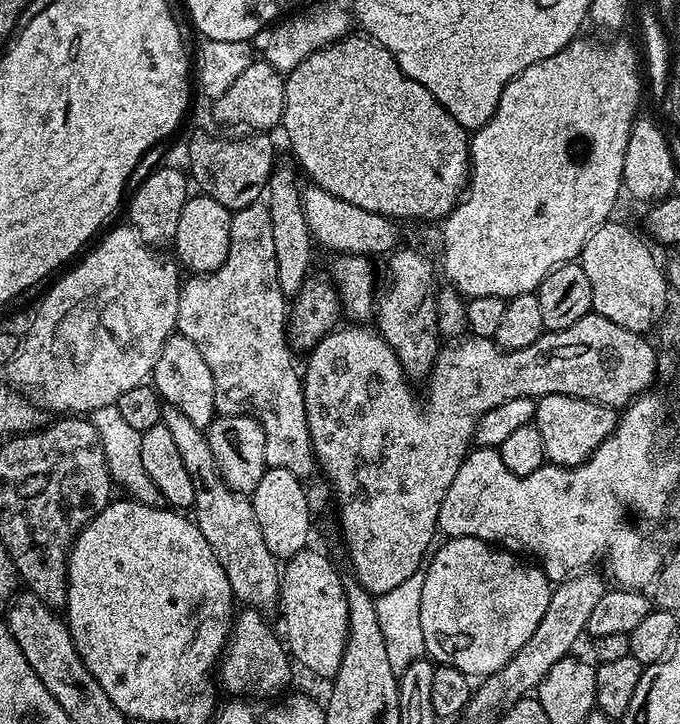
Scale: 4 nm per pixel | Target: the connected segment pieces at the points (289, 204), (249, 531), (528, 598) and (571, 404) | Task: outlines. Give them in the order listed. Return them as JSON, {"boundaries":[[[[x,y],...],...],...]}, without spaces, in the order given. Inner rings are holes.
{"boundaries":[[[[273,167],[272,176],[268,179],[266,203],[270,210],[270,224],[274,226],[274,258],[278,262],[278,286],[282,286],[285,298],[291,298],[302,291],[304,279],[313,271],[314,241],[306,226],[306,214],[302,210],[302,184],[296,181],[297,169],[280,167]]],[[[164,404],[160,419],[174,437],[178,454],[182,454],[182,462],[194,482],[194,523],[198,530],[202,530],[202,538],[210,542],[210,550],[214,550],[214,558],[218,558],[222,570],[226,570],[233,597],[250,608],[275,609],[280,598],[282,568],[276,557],[270,554],[266,538],[262,538],[262,529],[258,526],[258,518],[254,518],[251,499],[245,493],[234,491],[222,478],[205,429],[194,426],[182,410],[169,404]]],[[[465,536],[445,539],[439,550],[431,553],[423,569],[422,638],[425,653],[437,665],[449,664],[470,678],[483,678],[501,672],[506,662],[526,646],[530,634],[538,630],[538,622],[542,622],[542,614],[546,614],[550,606],[554,584],[539,564],[527,564],[520,559],[524,558],[489,541]]],[[[562,394],[541,396],[536,400],[535,426],[542,434],[542,446],[546,446],[546,461],[559,468],[577,468],[586,462],[606,442],[606,438],[616,428],[617,409],[596,404],[593,400],[583,400]]]]}

